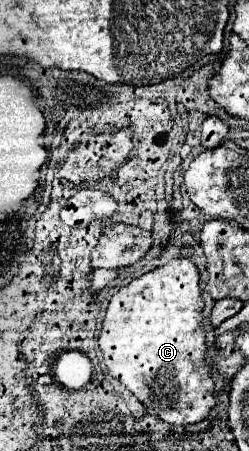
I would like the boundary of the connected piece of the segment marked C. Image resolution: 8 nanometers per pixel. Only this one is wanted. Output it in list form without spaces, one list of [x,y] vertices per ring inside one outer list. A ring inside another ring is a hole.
[[[172,259],[120,287],[110,299],[102,323],[98,341],[108,373],[130,389],[148,411],[170,425],[200,423],[216,405],[212,367],[206,361],[202,311],[196,265],[190,259]]]

